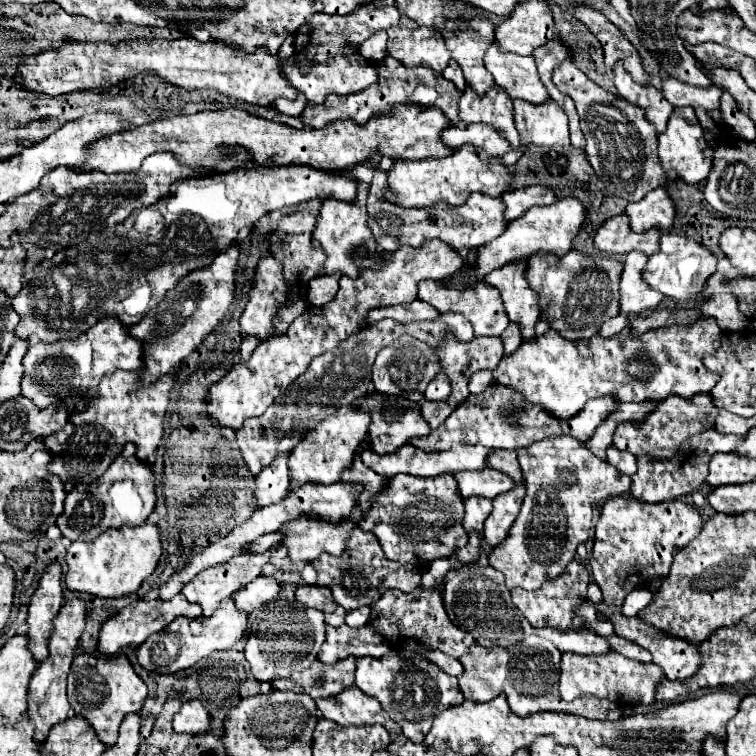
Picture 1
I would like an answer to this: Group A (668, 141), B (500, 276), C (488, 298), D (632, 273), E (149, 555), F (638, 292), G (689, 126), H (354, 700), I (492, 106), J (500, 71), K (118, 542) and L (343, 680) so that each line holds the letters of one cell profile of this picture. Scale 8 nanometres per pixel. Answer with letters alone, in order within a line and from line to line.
A G
B
C
D F
E K
H
I
J
L

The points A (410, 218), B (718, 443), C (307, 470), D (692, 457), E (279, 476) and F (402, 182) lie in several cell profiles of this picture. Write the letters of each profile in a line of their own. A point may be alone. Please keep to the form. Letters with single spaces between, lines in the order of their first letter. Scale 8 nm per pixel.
A
B D
C
E
F

